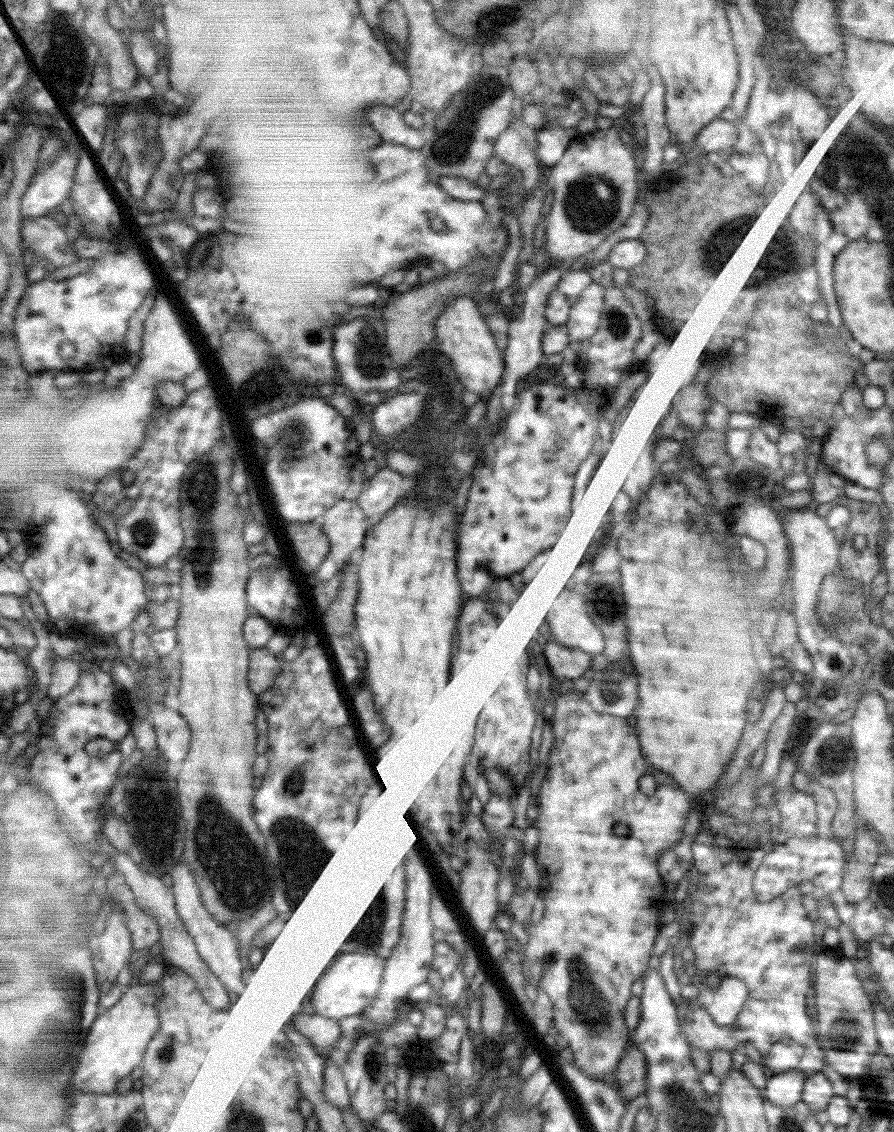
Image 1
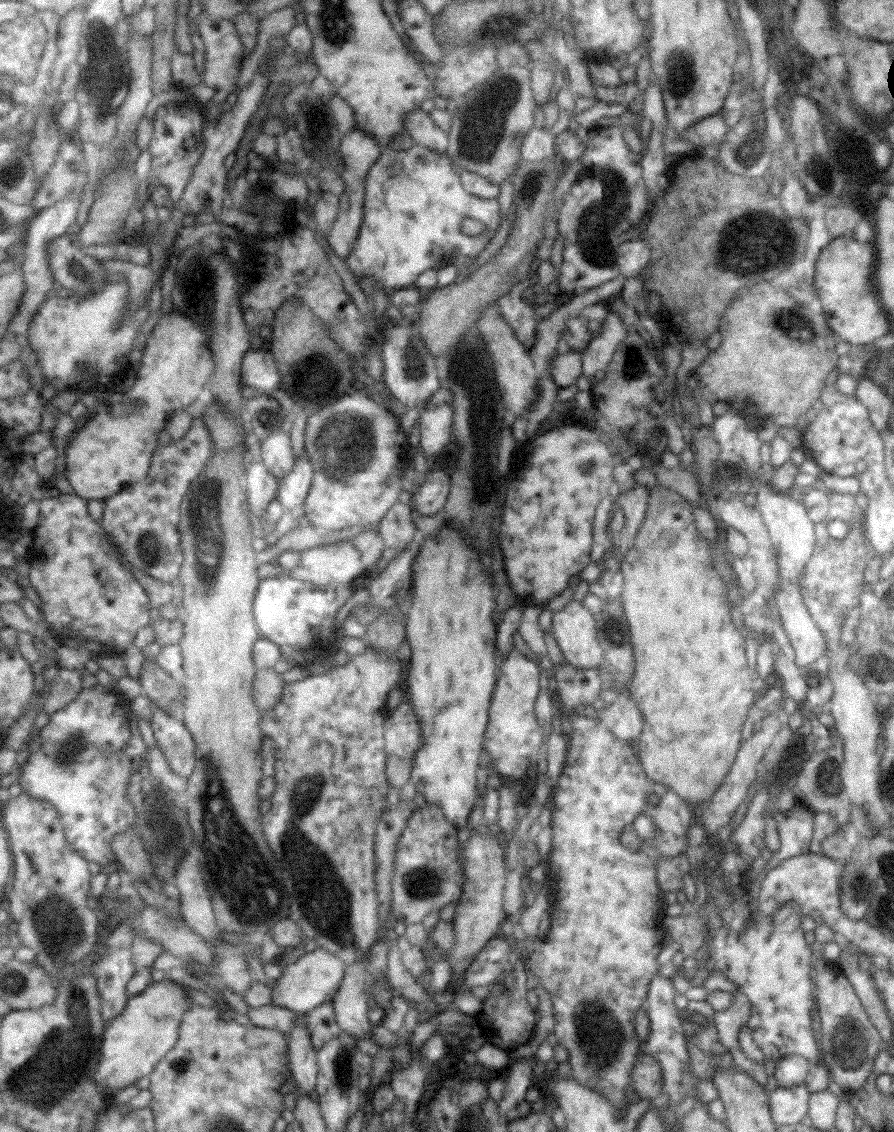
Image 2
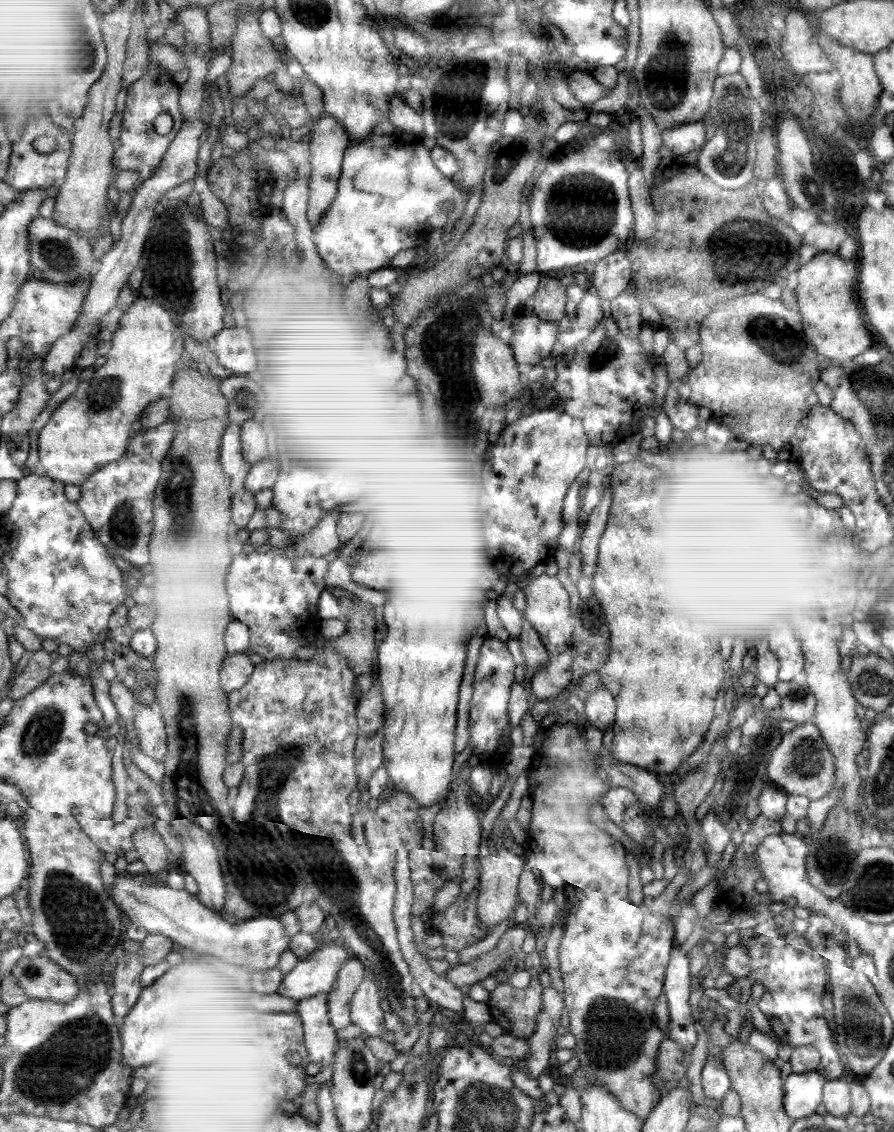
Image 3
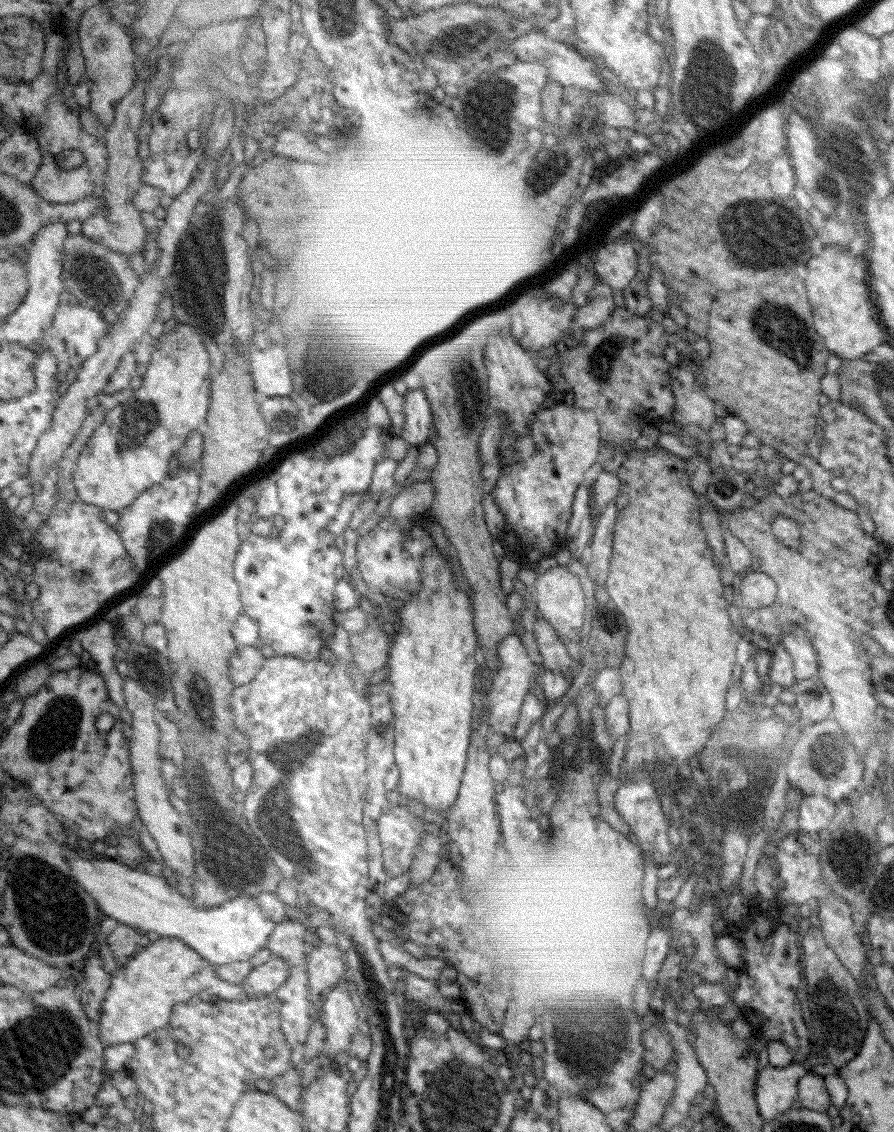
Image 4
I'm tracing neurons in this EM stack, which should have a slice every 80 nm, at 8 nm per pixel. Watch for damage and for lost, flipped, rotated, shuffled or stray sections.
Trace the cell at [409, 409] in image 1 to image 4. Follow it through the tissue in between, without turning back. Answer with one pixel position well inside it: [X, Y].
[420, 417]

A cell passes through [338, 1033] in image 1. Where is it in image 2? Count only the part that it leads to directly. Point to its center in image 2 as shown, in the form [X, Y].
[273, 1017]

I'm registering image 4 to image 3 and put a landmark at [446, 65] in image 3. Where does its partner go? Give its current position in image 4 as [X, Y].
[476, 81]

